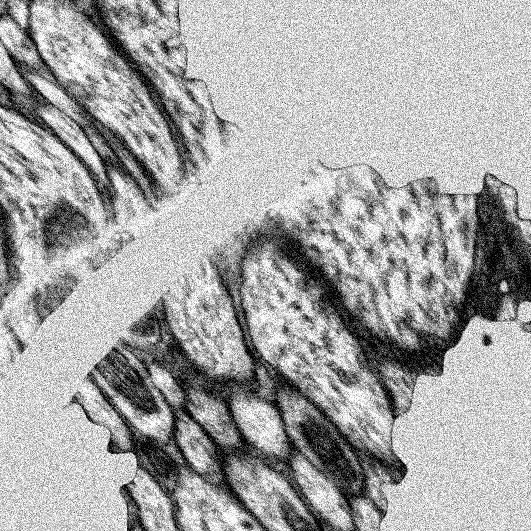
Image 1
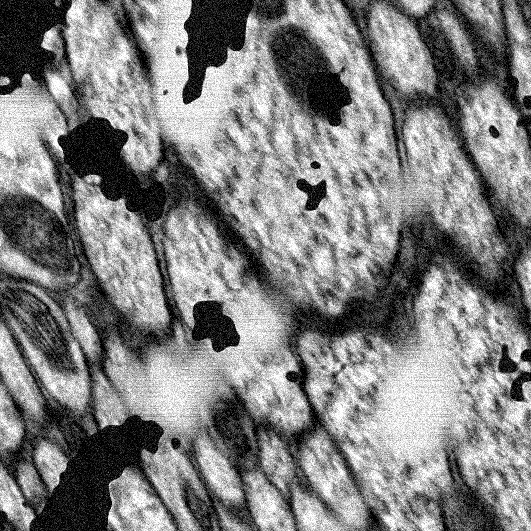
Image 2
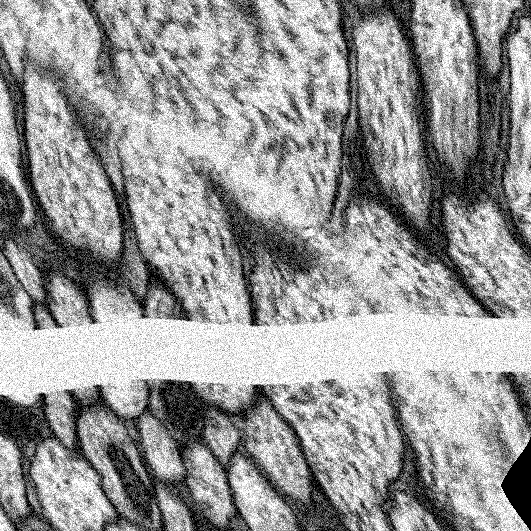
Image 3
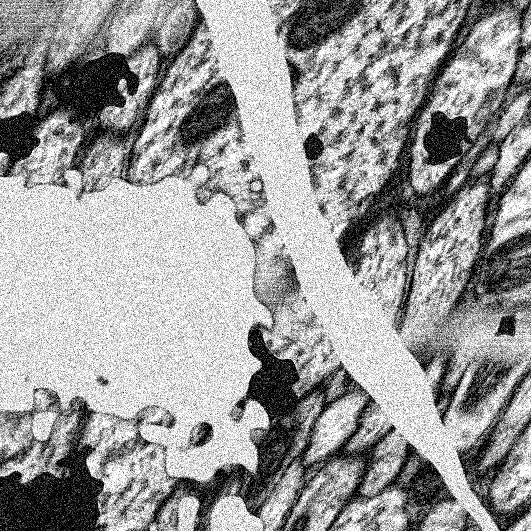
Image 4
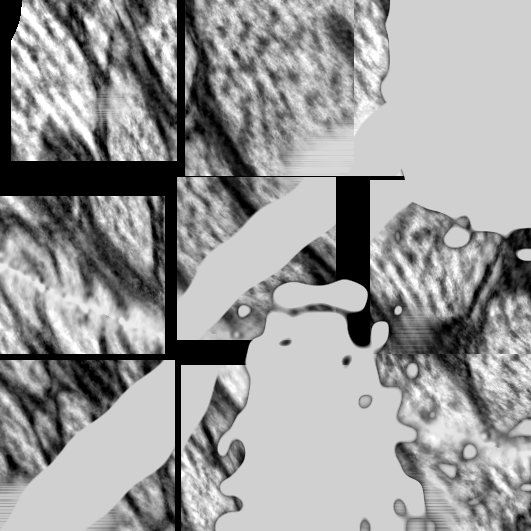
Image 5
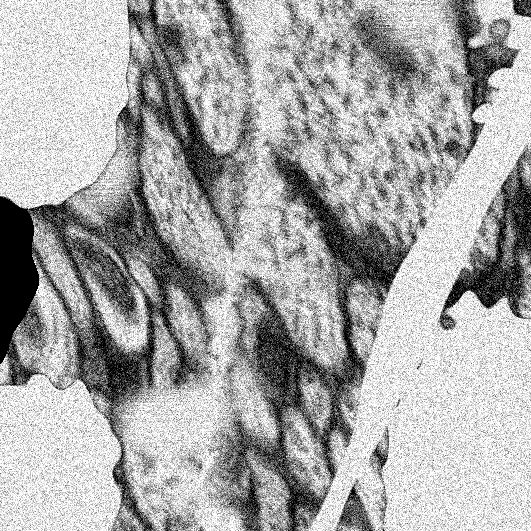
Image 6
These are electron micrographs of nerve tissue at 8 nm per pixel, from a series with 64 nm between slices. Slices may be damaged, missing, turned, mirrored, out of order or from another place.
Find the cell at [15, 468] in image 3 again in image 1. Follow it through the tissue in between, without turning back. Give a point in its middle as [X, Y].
[156, 511]

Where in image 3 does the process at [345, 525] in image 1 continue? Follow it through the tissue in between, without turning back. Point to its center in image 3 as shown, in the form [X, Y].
[165, 457]

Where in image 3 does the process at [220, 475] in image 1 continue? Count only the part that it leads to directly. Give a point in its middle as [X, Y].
[60, 409]

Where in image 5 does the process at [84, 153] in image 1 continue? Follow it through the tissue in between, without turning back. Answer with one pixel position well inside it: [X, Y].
[99, 36]

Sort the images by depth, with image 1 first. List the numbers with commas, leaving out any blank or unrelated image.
1, 2, 4, 6, 5, 3

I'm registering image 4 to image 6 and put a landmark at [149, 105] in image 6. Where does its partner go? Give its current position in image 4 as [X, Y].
[488, 168]

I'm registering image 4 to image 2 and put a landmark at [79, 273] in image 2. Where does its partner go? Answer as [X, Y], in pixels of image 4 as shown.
[475, 296]

